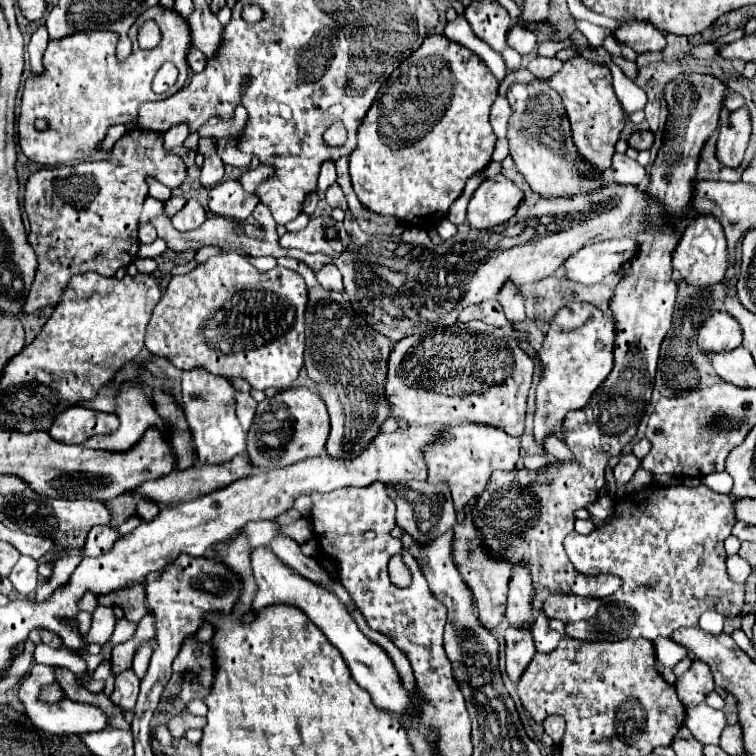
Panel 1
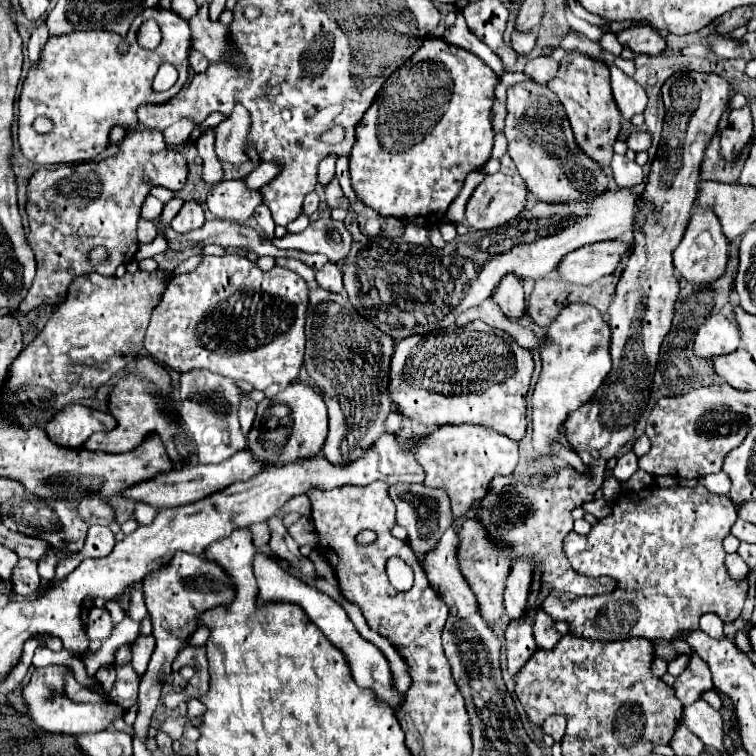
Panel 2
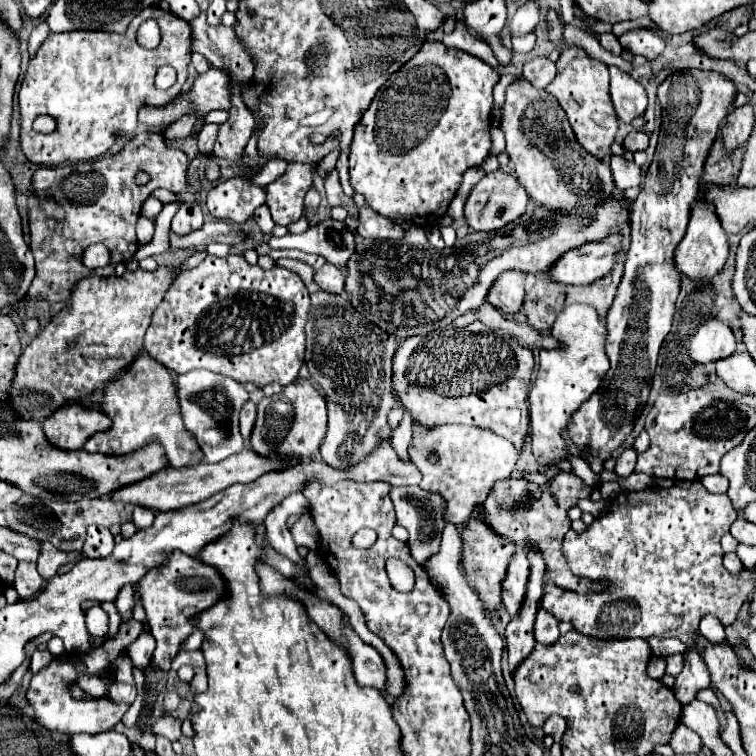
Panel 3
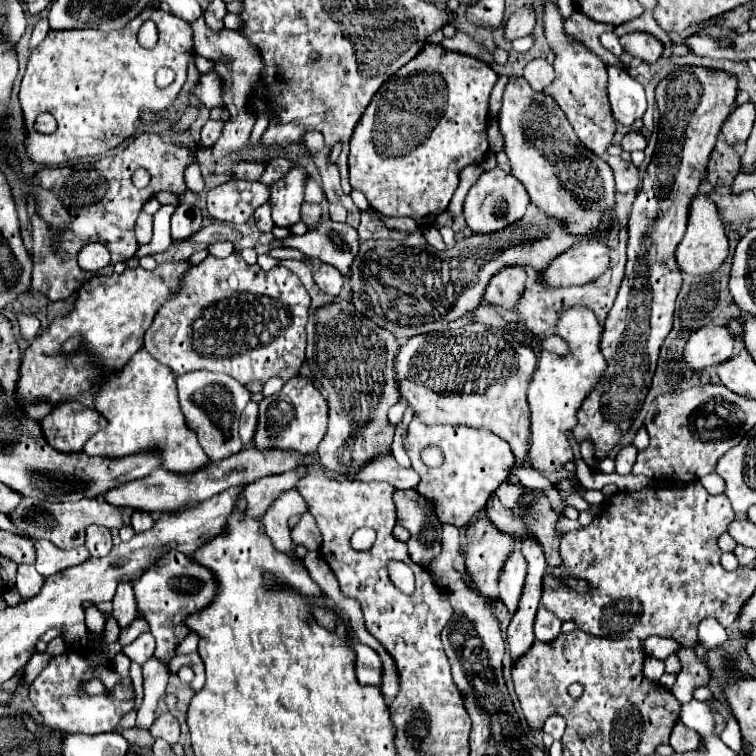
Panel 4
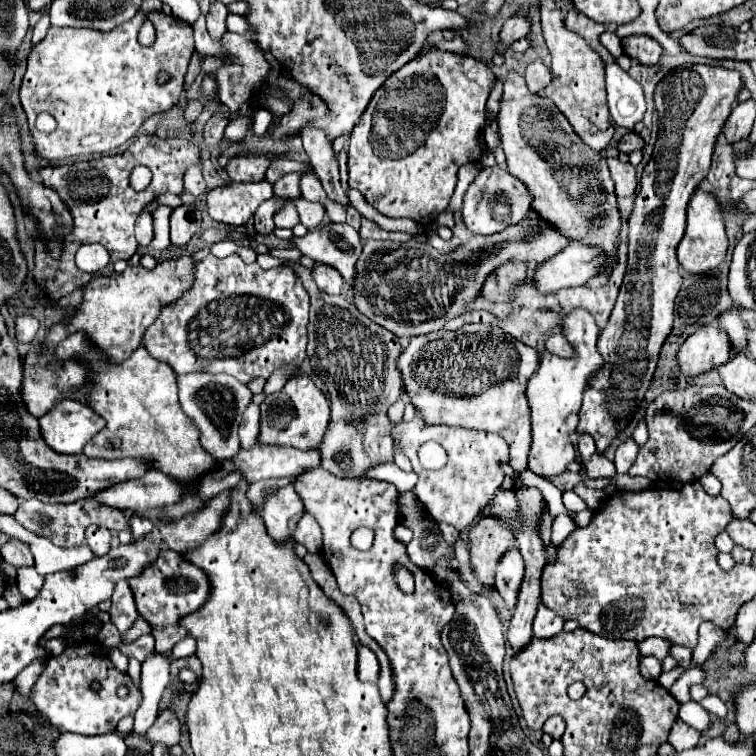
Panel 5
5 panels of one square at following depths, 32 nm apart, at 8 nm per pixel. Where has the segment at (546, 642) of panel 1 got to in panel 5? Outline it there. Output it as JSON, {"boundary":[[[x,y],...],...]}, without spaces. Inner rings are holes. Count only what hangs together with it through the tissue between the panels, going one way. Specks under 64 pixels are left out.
{"boundary":[[[540,604],[538,614],[534,618],[534,636],[536,638],[552,638],[556,636],[564,626],[564,620],[560,620],[560,616],[556,616],[552,610],[544,608],[544,604]]]}

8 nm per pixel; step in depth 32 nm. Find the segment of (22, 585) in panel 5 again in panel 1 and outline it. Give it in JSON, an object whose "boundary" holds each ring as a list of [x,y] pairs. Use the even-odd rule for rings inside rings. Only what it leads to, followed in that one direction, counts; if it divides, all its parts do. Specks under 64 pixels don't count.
{"boundary":[[[20,556],[20,560],[14,564],[14,568],[10,570],[8,576],[14,584],[14,588],[28,596],[36,590],[36,582],[38,582],[38,570],[36,570],[36,560],[30,556]]]}

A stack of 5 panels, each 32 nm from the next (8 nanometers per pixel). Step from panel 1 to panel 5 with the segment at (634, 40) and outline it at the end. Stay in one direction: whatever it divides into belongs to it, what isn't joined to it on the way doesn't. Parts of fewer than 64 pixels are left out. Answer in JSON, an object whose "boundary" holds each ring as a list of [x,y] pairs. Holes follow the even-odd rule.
{"boundary":[[[644,34],[622,38],[622,48],[630,58],[640,60],[642,64],[648,64],[648,66],[656,64],[662,56],[662,46],[654,38],[644,36]]]}

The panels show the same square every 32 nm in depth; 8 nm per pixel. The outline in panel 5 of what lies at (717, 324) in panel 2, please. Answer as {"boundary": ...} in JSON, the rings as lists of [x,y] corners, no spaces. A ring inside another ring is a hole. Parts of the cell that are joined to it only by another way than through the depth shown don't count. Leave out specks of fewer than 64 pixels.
{"boundary":[[[700,328],[686,338],[678,352],[678,364],[684,376],[700,376],[732,358],[732,342],[720,328]]]}

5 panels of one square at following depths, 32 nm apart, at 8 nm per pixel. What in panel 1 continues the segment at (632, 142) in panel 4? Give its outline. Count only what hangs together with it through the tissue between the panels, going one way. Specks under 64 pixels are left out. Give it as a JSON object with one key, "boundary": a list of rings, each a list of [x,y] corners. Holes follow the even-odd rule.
{"boundary":[[[636,130],[630,136],[628,144],[632,148],[636,148],[636,150],[650,150],[652,144],[654,144],[654,132],[650,132],[650,130]]]}

